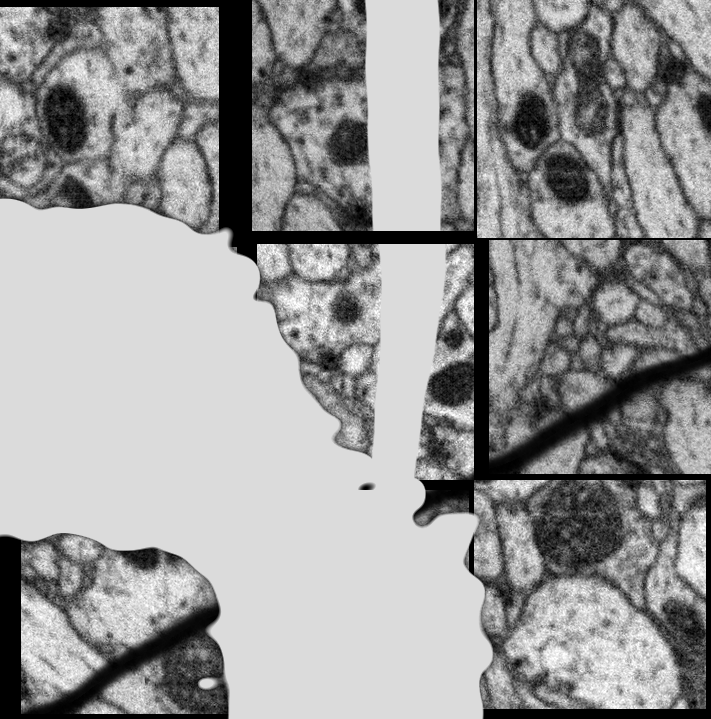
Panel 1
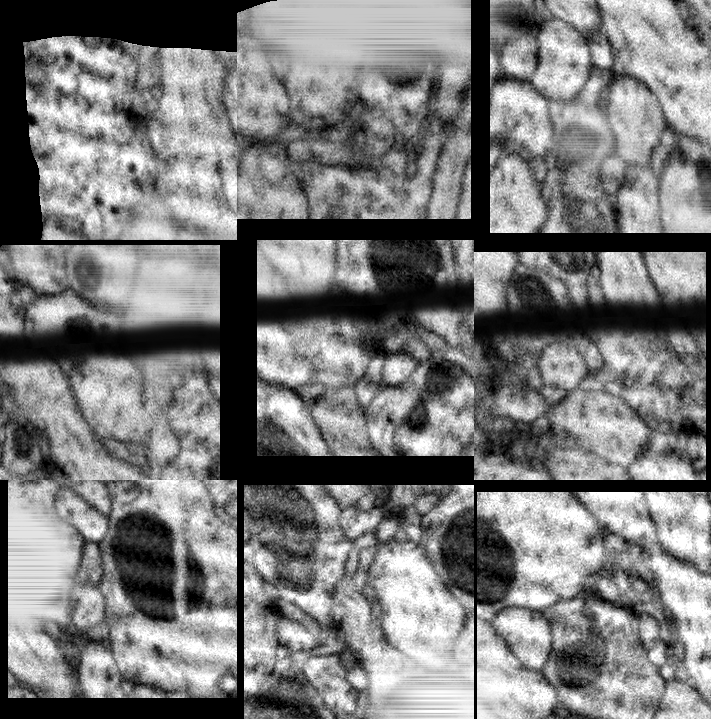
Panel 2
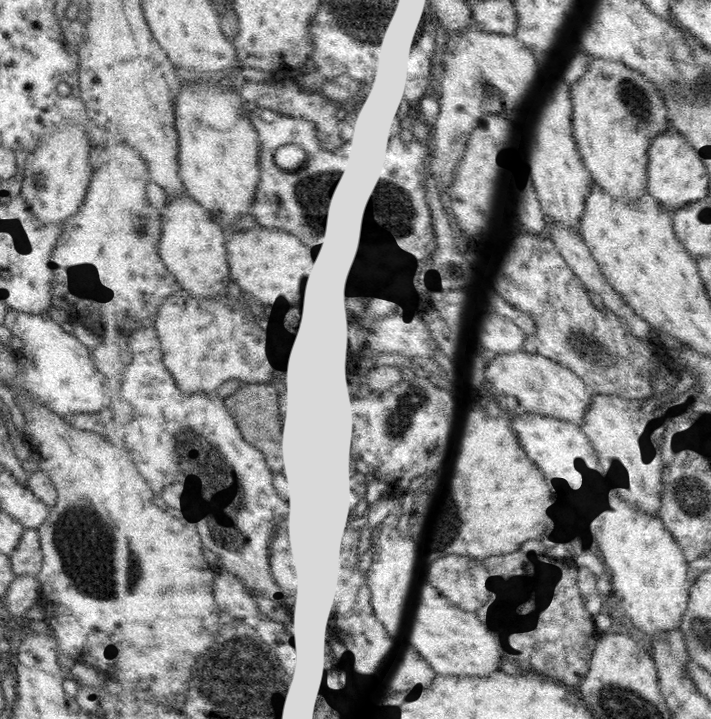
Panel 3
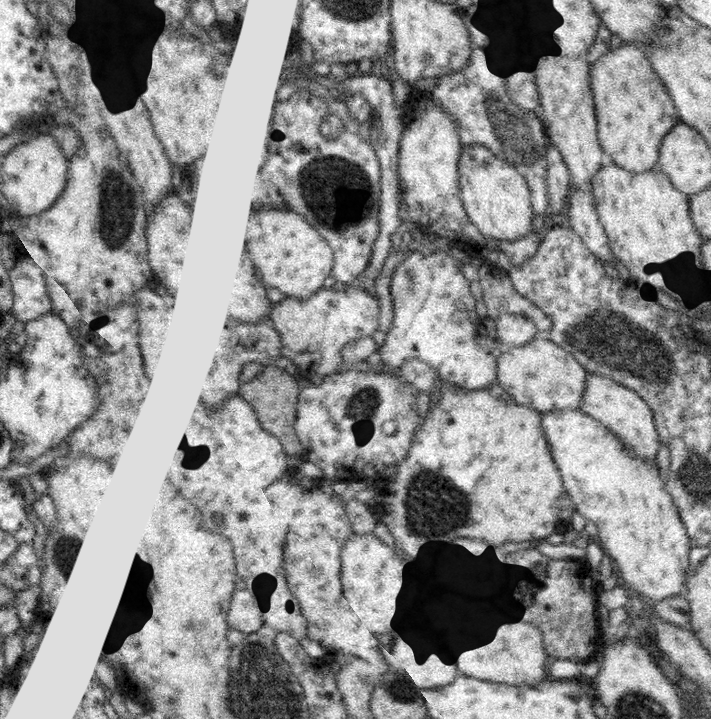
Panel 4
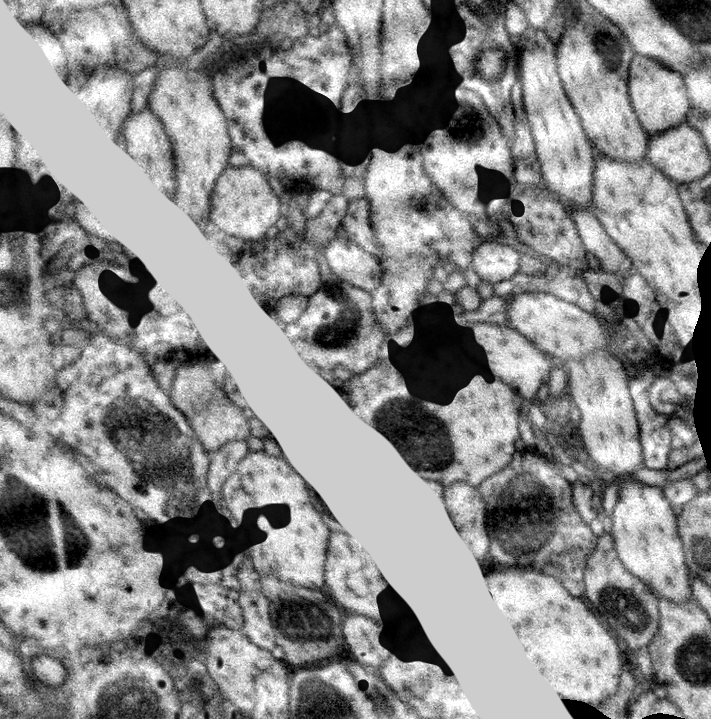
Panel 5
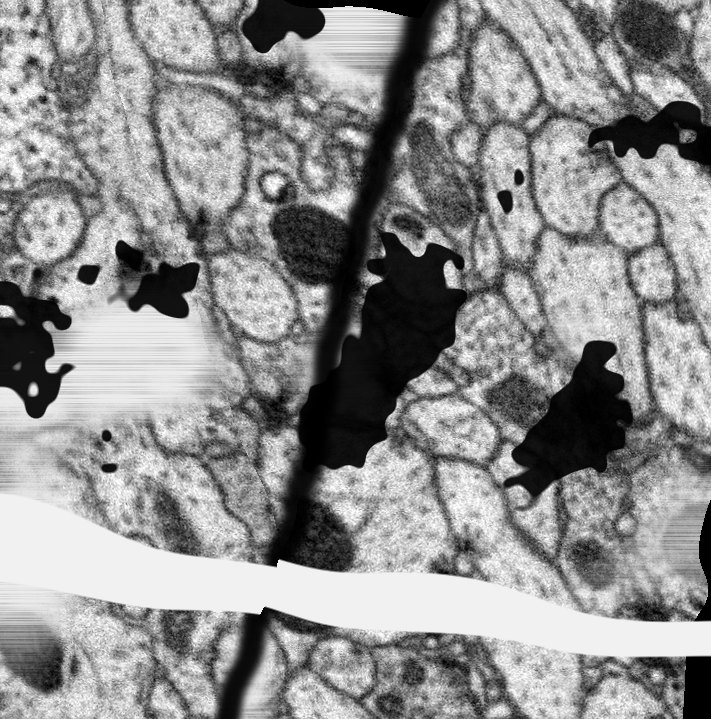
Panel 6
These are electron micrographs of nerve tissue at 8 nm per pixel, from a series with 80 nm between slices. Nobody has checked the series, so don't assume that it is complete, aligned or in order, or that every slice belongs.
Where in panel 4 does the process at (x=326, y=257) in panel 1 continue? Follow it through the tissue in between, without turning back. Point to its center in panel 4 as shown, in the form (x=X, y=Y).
(x=294, y=258)

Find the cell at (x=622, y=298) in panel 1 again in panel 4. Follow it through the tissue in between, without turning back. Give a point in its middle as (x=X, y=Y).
(x=513, y=330)

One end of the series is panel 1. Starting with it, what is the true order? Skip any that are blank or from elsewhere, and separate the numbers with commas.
1, 5, 2, 3, 6, 4

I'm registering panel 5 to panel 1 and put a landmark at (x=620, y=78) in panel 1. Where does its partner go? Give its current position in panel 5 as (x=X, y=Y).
(x=523, y=24)

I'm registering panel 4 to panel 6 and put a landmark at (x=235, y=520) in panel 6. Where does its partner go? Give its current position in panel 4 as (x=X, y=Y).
(x=271, y=437)

